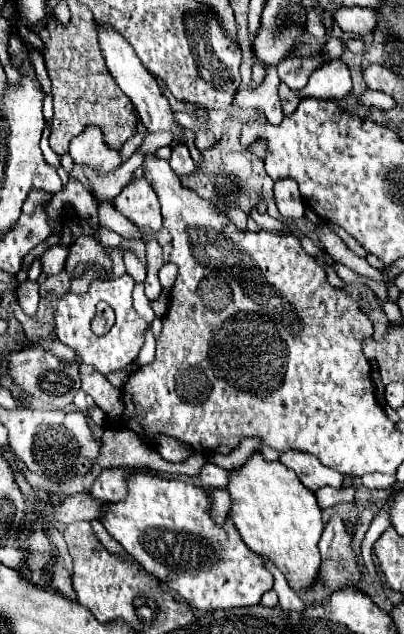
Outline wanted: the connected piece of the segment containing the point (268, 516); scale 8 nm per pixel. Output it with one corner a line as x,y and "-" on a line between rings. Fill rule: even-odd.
256,451
240,469
232,471
228,491
230,491
230,497
232,497
232,521
234,521
236,529
240,531
246,547
250,551
254,551
256,555
262,555
262,557
270,559
282,571
282,575
286,575
288,585
296,593
310,591
316,585
320,563
322,563
320,551
318,551
318,541
320,541
320,535
322,535
322,529
324,529
320,507
316,503
314,493
308,491
300,483
300,479
294,475
292,469
286,469
280,461
268,463
260,455
260,451

